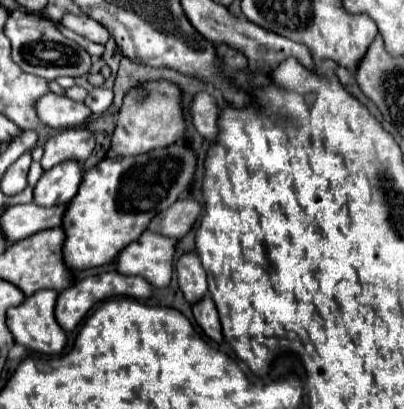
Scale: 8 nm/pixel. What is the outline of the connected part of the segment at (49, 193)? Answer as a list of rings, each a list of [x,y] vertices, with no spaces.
[[[65,162],[47,170],[33,188],[33,202],[43,208],[67,204],[77,194],[81,176],[83,170],[77,162]]]

